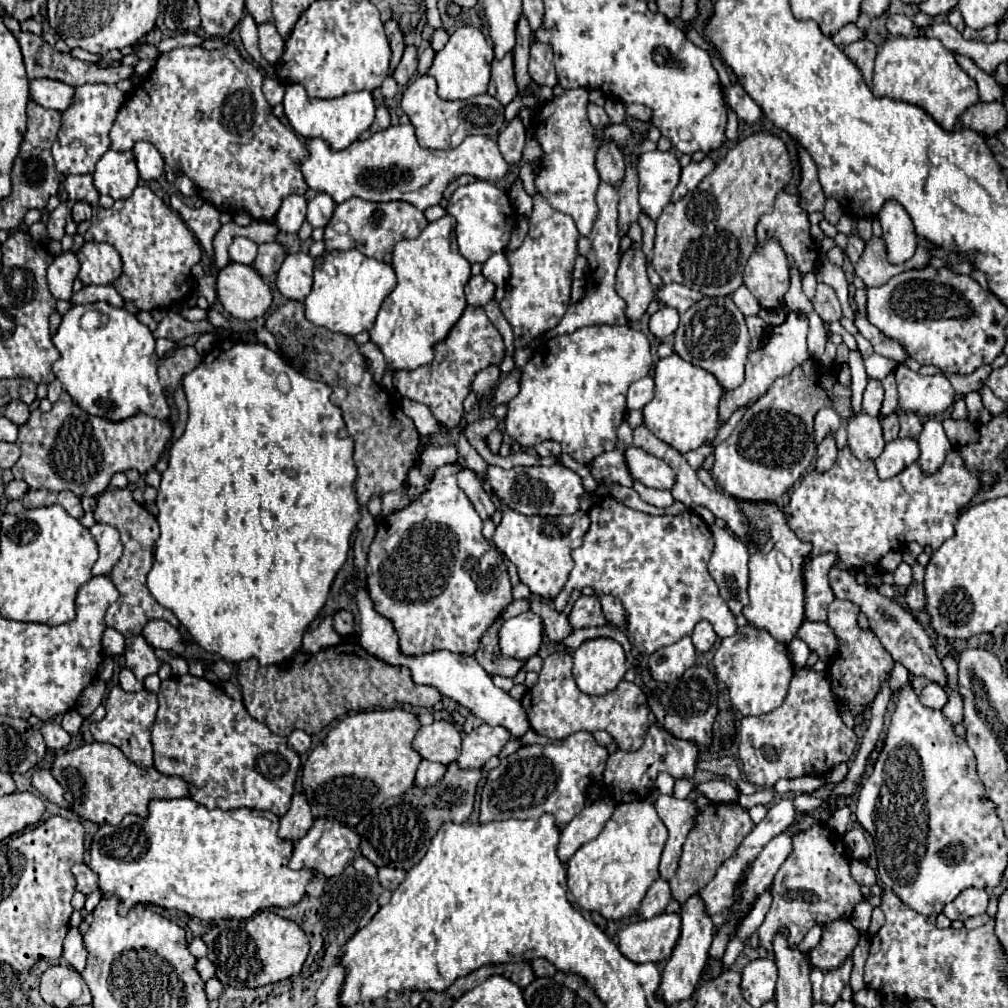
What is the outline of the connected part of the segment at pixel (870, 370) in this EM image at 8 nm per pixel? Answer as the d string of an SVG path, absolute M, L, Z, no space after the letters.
M876 353L866 357L864 365L866 365L868 377L872 377L872 379L884 379L888 373L892 373L898 367L898 363L894 359L888 359L888 357L882 357Z

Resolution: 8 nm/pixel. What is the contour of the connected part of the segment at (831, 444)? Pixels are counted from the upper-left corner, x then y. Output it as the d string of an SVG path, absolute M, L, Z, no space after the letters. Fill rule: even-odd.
M832 435L824 437L824 441L818 445L818 461L816 461L816 469L818 471L826 471L828 467L832 467L834 459L836 459L836 439Z

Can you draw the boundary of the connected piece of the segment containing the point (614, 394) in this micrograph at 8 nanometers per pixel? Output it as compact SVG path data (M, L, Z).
M592 325L576 329L570 335L548 339L534 349L532 359L520 369L520 391L508 403L504 433L522 449L536 449L540 443L550 439L558 441L562 451L574 461L588 463L588 459L616 449L616 429L626 415L626 391L634 381L646 377L650 369L652 357L648 339L630 325Z

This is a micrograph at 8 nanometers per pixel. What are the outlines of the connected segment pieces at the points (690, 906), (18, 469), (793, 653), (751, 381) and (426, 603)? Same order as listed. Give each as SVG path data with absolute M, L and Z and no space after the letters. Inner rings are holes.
M692 895L684 903L680 917L682 917L680 939L676 941L676 947L672 951L670 961L664 967L662 981L660 981L660 987L656 991L656 999L666 1003L668 1007L678 1005L678 1003L692 997L692 993L694 993L694 989L696 989L696 985L700 981L700 973L702 973L702 969L704 969L704 965L708 961L708 951L710 951L710 945L712 945L712 921L706 915L704 905L702 905L698 895Z
M62 393L48 413L34 409L28 423L18 427L16 445L22 449L22 457L12 467L12 473L14 479L24 479L30 489L68 489L78 497L94 497L106 491L112 475L118 471L136 469L144 475L152 469L168 445L170 435L170 423L148 419L148 415L136 415L128 423L108 423L106 419L92 417L80 411L68 393Z
M794 639L790 645L788 645L788 651L790 651L790 657L792 657L792 663L796 669L802 669L806 665L806 659L810 655L810 649L808 645L802 641L802 639Z
M794 311L788 313L788 317L782 325L772 327L770 339L758 351L752 351L748 355L744 383L734 391L724 393L724 397L720 401L720 423L724 423L738 407L742 407L746 403L754 403L758 397L762 397L772 387L772 383L776 379L790 375L794 367L802 365L810 357L808 349L806 349L806 335L808 335L808 321L804 317L798 317L798 313L794 313Z
M460 465L440 467L418 501L380 519L378 533L368 553L368 595L374 609L392 621L400 639L400 651L406 657L424 655L438 649L474 655L488 627L512 603L506 557L500 555L498 549L490 549L490 541L482 539L482 519L456 483L454 475L458 469Z

